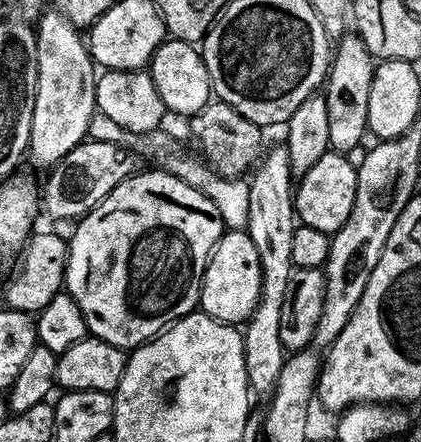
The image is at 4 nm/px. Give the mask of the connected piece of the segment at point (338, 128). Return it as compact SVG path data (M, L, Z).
M346 33L336 40L335 50L331 55L327 82L323 87L325 104L327 105L327 126L331 129L329 146L334 151L342 153L352 152L352 147L357 147L361 143L361 138L366 138L369 122L367 121L367 97L371 97L371 81L373 80L373 69L375 60L369 54L367 45L356 33Z

